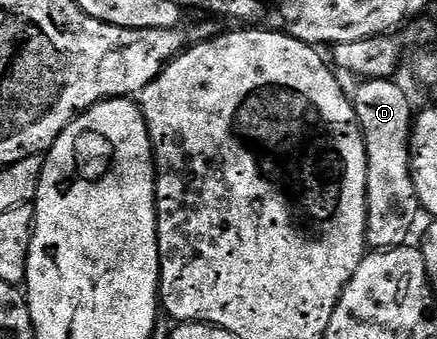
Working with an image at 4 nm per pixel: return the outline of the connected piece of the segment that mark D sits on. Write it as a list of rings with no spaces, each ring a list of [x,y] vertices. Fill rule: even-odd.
[[[394,79],[363,80],[360,88],[353,92],[355,118],[359,129],[363,131],[367,155],[367,248],[371,250],[406,245],[410,241],[407,239],[411,236],[415,219],[421,216],[421,205],[411,177],[411,100],[407,97],[406,90],[395,83]]]

